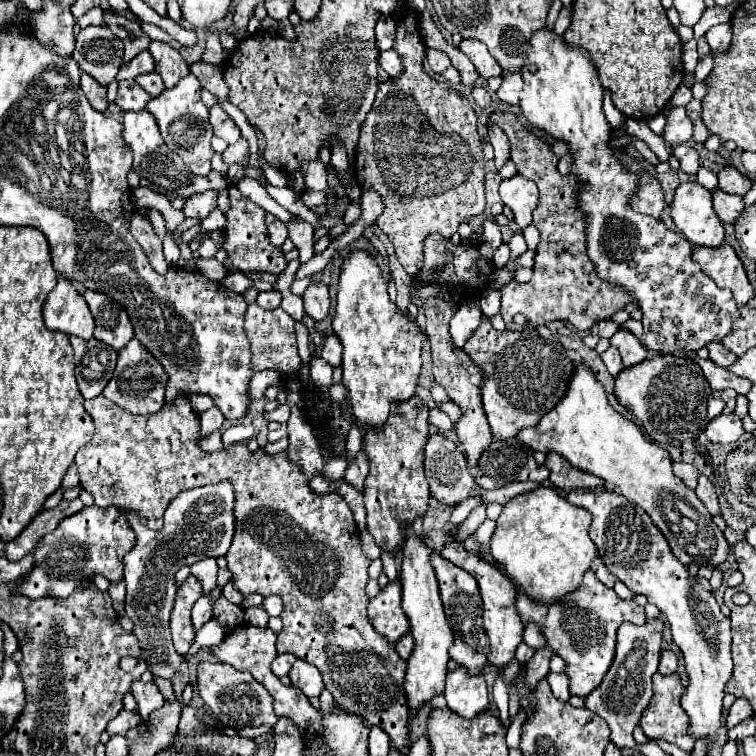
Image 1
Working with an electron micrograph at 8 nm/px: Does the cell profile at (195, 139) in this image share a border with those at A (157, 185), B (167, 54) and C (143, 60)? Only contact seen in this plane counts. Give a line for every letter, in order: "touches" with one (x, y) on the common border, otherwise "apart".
A: touches (173, 150)
B: touches (178, 81)
C: apart

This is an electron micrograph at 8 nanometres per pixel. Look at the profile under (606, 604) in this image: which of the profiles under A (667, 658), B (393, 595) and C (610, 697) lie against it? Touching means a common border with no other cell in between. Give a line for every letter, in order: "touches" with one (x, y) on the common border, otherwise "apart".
A: apart
B: apart
C: touches (614, 652)

